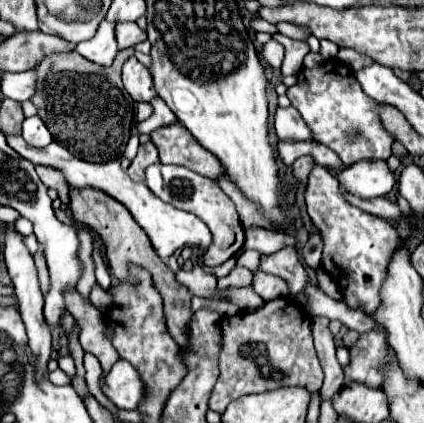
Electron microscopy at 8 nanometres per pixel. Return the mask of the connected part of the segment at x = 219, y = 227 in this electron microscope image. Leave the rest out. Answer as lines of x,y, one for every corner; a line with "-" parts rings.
155,163
147,169
147,187
165,203
171,203
177,209
189,211
207,223
207,227
213,233
213,245
203,255
203,261
207,267
217,267
225,263
241,249
245,237
243,237
243,227
239,223
239,215
235,211
233,201
217,187
213,179
209,181
209,177
201,177
199,173
181,165

